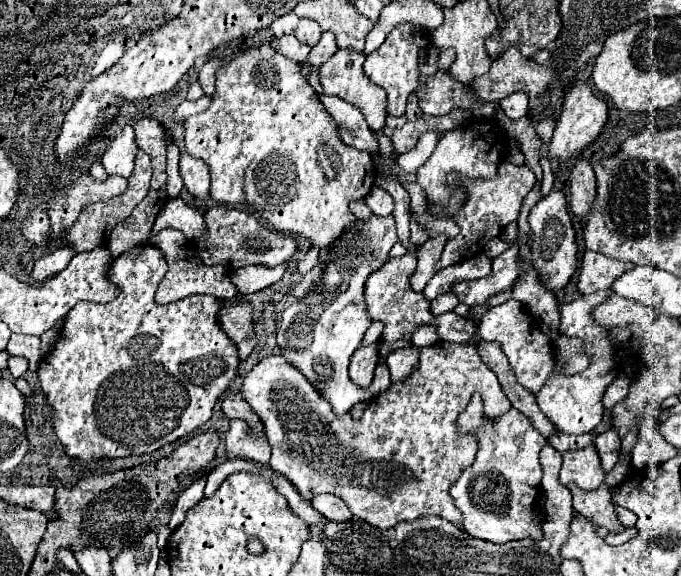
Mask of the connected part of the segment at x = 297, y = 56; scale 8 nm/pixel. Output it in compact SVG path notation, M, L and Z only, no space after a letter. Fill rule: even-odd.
M285 36L285 38L279 38L279 40L273 40L273 46L275 46L279 52L283 52L283 56L287 56L287 58L291 58L291 60L299 60L299 62L307 60L309 50L311 50L309 46L301 44L295 36Z

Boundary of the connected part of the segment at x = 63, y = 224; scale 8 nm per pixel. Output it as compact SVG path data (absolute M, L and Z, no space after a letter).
M91 174L79 176L67 190L59 192L55 198L49 200L49 238L59 238L79 216L79 210L87 204L110 199L123 194L127 188L126 178L110 175L106 180L95 180Z

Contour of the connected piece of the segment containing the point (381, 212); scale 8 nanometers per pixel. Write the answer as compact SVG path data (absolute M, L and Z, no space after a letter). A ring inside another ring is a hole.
M371 190L365 196L365 202L375 216L389 216L393 212L393 198L385 190Z

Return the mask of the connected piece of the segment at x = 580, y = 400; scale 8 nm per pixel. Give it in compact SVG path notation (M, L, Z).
M603 290L595 292L589 296L581 296L569 304L561 306L561 324L559 332L569 336L569 338L579 338L583 342L583 352L591 358L591 364L585 368L581 374L565 376L561 368L555 368L555 372L549 376L547 384L539 390L537 404L541 412L563 432L567 434L587 434L591 432L601 420L603 420L603 394L609 388L609 384L617 378L615 370L615 344L613 338L609 336L609 328L603 328L601 324L595 324L591 312L603 304L603 300L609 300L613 296L613 290Z

